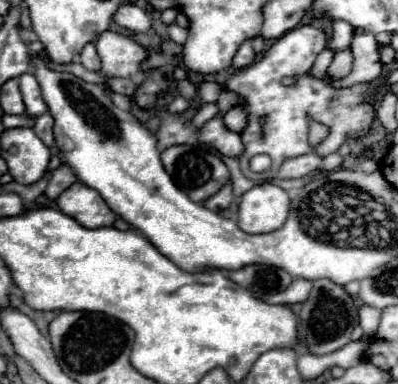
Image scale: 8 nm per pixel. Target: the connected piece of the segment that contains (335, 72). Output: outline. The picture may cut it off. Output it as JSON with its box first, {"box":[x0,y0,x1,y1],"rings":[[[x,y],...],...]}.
{"box":[327,49,351,77],"rings":[[[341,49],[341,51],[335,51],[333,55],[333,61],[327,69],[327,75],[329,77],[345,77],[351,73],[351,49]]]}

